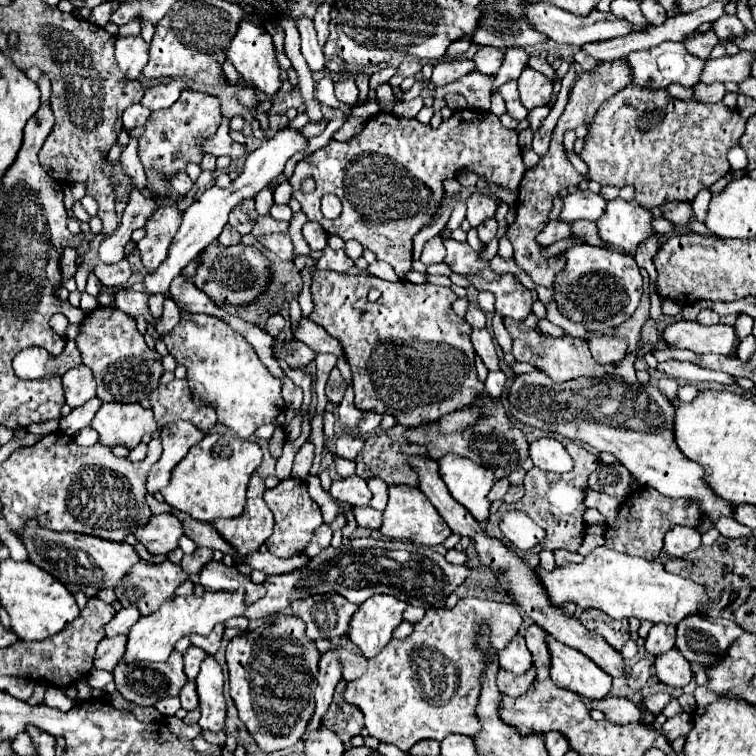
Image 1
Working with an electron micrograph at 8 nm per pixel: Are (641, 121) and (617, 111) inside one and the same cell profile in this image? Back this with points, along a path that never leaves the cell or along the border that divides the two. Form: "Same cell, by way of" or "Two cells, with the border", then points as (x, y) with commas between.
Same cell, by way of (629, 114)

